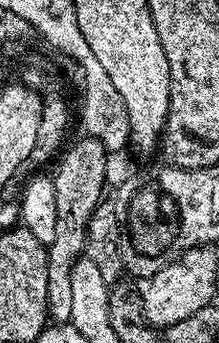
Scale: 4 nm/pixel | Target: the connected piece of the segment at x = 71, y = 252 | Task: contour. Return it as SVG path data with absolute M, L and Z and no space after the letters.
M90 136L77 145L69 144L59 158L60 166L52 177L54 183L54 203L58 207L58 220L54 230L54 243L46 248L48 251L48 271L46 277L46 299L48 315L53 322L71 322L70 307L72 306L72 284L70 271L79 257L85 256L88 244L88 224L93 211L99 207L104 193L104 180L108 177L108 158L110 153L102 143Z

